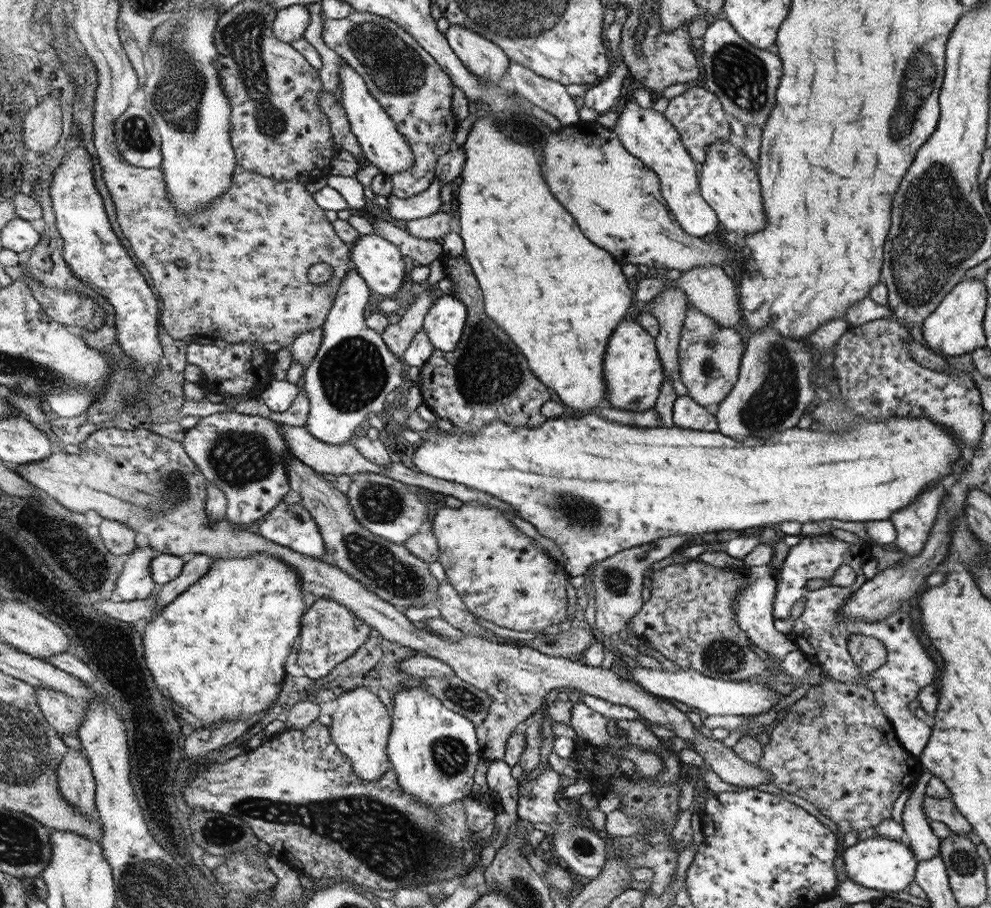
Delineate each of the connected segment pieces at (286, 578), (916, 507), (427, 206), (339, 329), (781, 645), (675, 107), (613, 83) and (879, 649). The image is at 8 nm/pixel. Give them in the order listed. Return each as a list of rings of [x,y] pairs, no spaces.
[[[255,552],[255,554],[251,554],[246,558],[218,558],[211,564],[211,568],[208,569],[208,572],[204,574],[204,576],[197,580],[192,586],[188,587],[188,590],[185,590],[180,596],[177,596],[170,604],[167,604],[160,616],[156,616],[156,618],[152,618],[148,620],[148,625],[146,626],[146,630],[144,630],[144,635],[141,636],[143,640],[144,646],[144,656],[146,656],[146,664],[148,664],[148,668],[150,668],[150,672],[152,672],[152,676],[154,676],[154,682],[156,682],[156,686],[158,686],[158,690],[160,693],[164,694],[167,698],[167,702],[170,704],[168,706],[170,708],[170,717],[177,718],[177,714],[180,718],[183,718],[194,726],[194,728],[202,728],[203,726],[210,726],[213,722],[221,722],[221,720],[235,720],[235,718],[241,718],[241,720],[245,720],[245,718],[252,718],[254,714],[258,714],[258,712],[265,712],[268,709],[271,709],[275,706],[275,703],[280,697],[280,691],[282,691],[282,682],[284,682],[284,664],[286,664],[286,658],[288,658],[288,654],[290,654],[290,650],[292,650],[292,644],[296,642],[296,636],[300,633],[300,622],[302,622],[302,614],[304,614],[304,599],[302,601],[302,594],[304,598],[304,594],[301,589],[303,586],[299,583],[299,576],[297,572],[284,562],[283,560],[278,560],[277,557],[267,556],[267,554],[260,554],[259,552]]]
[[[930,484],[910,506],[892,514],[892,524],[896,529],[896,546],[907,557],[918,556],[932,532],[938,510],[942,508],[942,498],[946,488],[942,484]]]
[[[437,175],[433,183],[420,195],[408,199],[398,199],[394,196],[388,198],[386,212],[392,220],[412,221],[423,217],[431,216],[442,209],[440,188],[442,181]]]
[[[350,268],[342,281],[341,288],[334,299],[332,310],[326,317],[325,323],[321,326],[324,332],[320,349],[317,356],[304,367],[301,374],[299,387],[303,389],[309,398],[308,422],[306,428],[311,435],[326,444],[344,444],[350,438],[354,438],[357,429],[360,428],[363,420],[371,414],[379,414],[382,410],[384,398],[402,384],[402,364],[396,355],[389,348],[381,336],[381,333],[372,330],[365,323],[364,310],[370,300],[370,288],[366,285],[361,274],[356,268]]]
[[[764,565],[744,566],[741,572],[745,574],[747,585],[743,591],[739,592],[733,604],[736,610],[736,623],[746,633],[750,643],[764,650],[774,661],[782,663],[786,655],[799,649],[796,644],[790,641],[788,635],[777,632],[774,627],[773,602],[778,584],[778,571],[768,565]]]
[[[689,87],[686,92],[669,99],[669,105],[664,114],[674,124],[677,132],[681,134],[685,148],[699,164],[706,162],[709,148],[714,142],[731,142],[732,131],[728,114],[723,109],[720,99],[704,87]]]
[[[614,71],[606,80],[589,86],[584,96],[582,96],[583,106],[592,108],[599,114],[606,113],[606,110],[610,110],[615,105],[614,102],[620,98],[624,78],[624,74]]]
[[[851,635],[846,643],[848,652],[862,677],[868,677],[886,663],[887,651],[880,640],[867,635]]]

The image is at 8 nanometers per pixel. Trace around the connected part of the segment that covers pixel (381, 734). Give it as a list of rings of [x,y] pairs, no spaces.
[[[356,688],[354,692],[346,692],[336,699],[338,707],[331,715],[332,724],[329,731],[332,739],[337,743],[337,748],[345,754],[353,764],[354,772],[367,781],[377,781],[385,775],[391,767],[388,752],[388,740],[390,728],[393,728],[393,720],[390,720],[386,706],[380,702],[380,698],[370,689]]]

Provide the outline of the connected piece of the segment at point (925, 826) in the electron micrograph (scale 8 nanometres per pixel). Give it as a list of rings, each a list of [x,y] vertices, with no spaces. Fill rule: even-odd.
[[[924,775],[906,802],[902,815],[905,839],[909,843],[916,860],[932,860],[939,854],[941,839],[934,835],[924,814],[923,798],[930,775]]]

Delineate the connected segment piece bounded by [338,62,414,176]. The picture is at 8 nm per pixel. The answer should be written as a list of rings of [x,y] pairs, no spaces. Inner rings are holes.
[[[346,62],[339,66],[338,74],[341,86],[338,93],[341,104],[345,107],[350,131],[357,137],[367,164],[378,167],[386,176],[410,170],[414,166],[414,154],[410,151],[410,144],[402,136],[396,122],[386,112],[380,101],[372,95],[364,77]]]

